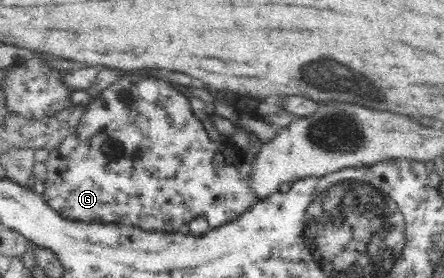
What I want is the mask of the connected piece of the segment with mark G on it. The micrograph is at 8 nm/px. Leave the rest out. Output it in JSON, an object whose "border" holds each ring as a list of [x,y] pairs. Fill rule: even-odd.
{"border":[[[138,73],[120,74],[116,81],[112,81],[104,91],[92,99],[84,109],[80,121],[72,133],[60,142],[54,149],[50,150],[50,156],[45,160],[45,178],[43,179],[44,191],[41,194],[50,209],[54,210],[60,218],[68,222],[86,224],[88,226],[94,224],[112,225],[126,228],[138,228],[148,233],[178,233],[184,224],[190,224],[196,221],[198,217],[206,218],[210,225],[210,229],[214,230],[226,226],[228,223],[234,222],[238,217],[246,214],[250,207],[259,200],[258,192],[253,186],[254,162],[252,162],[252,173],[232,173],[228,171],[228,155],[226,155],[226,147],[222,147],[221,141],[216,141],[210,137],[210,133],[206,131],[206,125],[202,123],[198,117],[195,117],[191,105],[186,96],[180,93],[179,89],[175,89],[177,85],[172,83],[160,83],[156,77],[142,77]]]}

